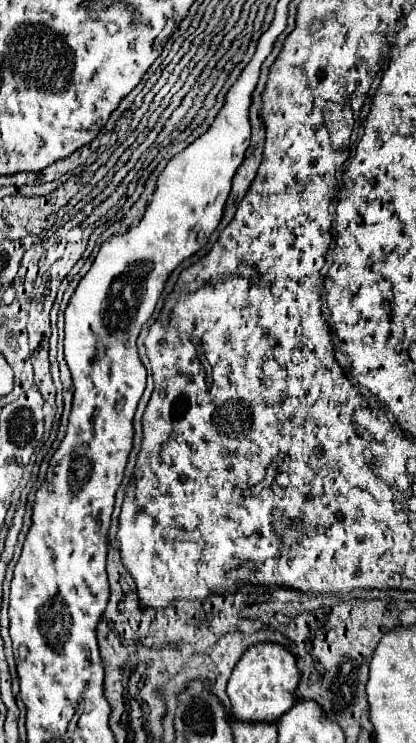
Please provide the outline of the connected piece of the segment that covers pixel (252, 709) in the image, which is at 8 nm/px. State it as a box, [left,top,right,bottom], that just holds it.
[227,644,301,722]

